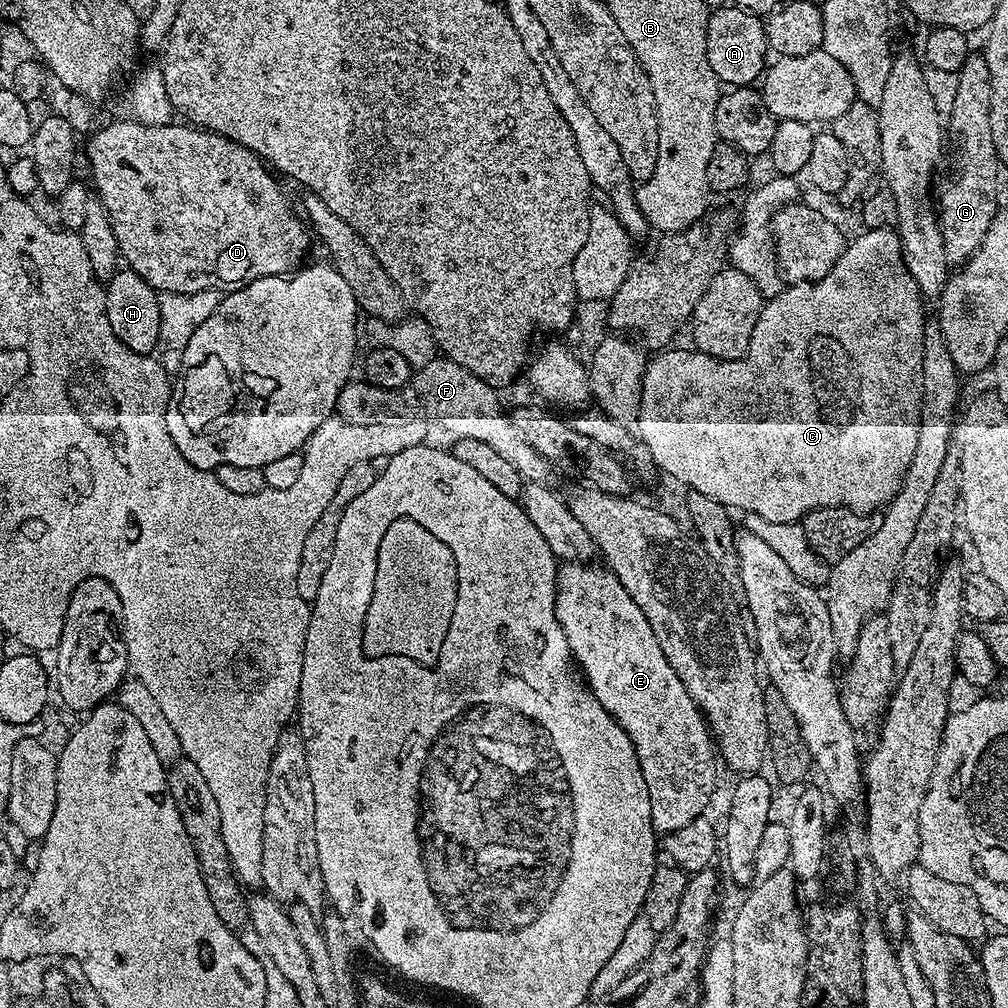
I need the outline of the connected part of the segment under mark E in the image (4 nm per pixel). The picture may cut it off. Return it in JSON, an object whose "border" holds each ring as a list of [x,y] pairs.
{"border":[[[564,562],[557,567],[556,617],[562,626],[562,634],[566,634],[566,642],[572,651],[572,659],[576,661],[589,690],[594,694],[594,698],[598,698],[598,702],[602,702],[604,709],[615,718],[618,726],[622,726],[622,730],[626,730],[626,734],[638,754],[638,766],[642,770],[642,778],[646,778],[646,790],[650,790],[650,818],[657,833],[682,830],[682,826],[687,826],[688,823],[694,822],[694,818],[705,815],[709,811],[707,809],[708,803],[711,802],[712,795],[716,792],[718,753],[714,747],[712,734],[703,712],[696,707],[695,702],[690,698],[690,694],[684,683],[678,678],[678,674],[674,674],[670,662],[666,662],[666,654],[662,654],[662,646],[658,646],[658,638],[654,638],[654,630],[650,630],[650,622],[646,618],[646,614],[642,614],[642,610],[638,610],[638,602],[634,602],[634,598],[630,598],[626,586],[622,586],[622,582],[618,582],[618,578],[611,568],[597,564],[596,562]]]}

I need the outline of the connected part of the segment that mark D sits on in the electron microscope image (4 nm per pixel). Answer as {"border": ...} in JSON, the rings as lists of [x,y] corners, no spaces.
{"border":[[[127,119],[128,120],[120,120],[117,122],[117,124],[108,124],[105,126],[105,128],[100,128],[97,130],[96,133],[93,134],[92,137],[89,138],[88,172],[90,175],[92,175],[92,180],[90,179],[90,184],[91,187],[94,189],[95,195],[102,202],[102,206],[106,209],[106,211],[108,211],[110,226],[114,230],[114,238],[118,238],[118,250],[120,251],[123,263],[127,265],[127,267],[130,267],[135,272],[137,272],[139,276],[146,281],[147,284],[149,284],[152,288],[156,289],[157,293],[173,292],[174,294],[180,295],[194,295],[198,291],[210,291],[212,289],[219,289],[221,286],[223,286],[222,284],[232,284],[228,286],[243,286],[247,284],[248,281],[257,280],[258,278],[262,278],[263,276],[283,276],[301,267],[302,261],[305,259],[305,257],[303,258],[303,256],[306,255],[308,252],[308,236],[310,240],[309,229],[306,227],[305,221],[301,219],[301,217],[298,215],[298,212],[298,217],[296,217],[296,212],[294,209],[292,209],[292,204],[290,201],[288,201],[288,196],[286,193],[284,193],[283,186],[279,184],[279,182],[281,183],[281,181],[277,179],[277,177],[273,175],[271,171],[269,171],[264,161],[261,160],[259,156],[253,154],[246,146],[242,146],[241,144],[239,144],[238,142],[234,142],[230,138],[220,136],[216,132],[209,132],[203,128],[189,126],[187,123],[184,122],[179,122],[180,124],[176,124],[177,122],[169,122],[166,124],[141,124],[135,119]]]}

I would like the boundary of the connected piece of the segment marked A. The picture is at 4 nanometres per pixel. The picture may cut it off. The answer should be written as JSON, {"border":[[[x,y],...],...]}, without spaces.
{"border":[[[731,4],[715,8],[709,13],[706,54],[710,61],[710,68],[721,83],[731,87],[753,85],[765,71],[766,59],[764,60],[764,56],[766,52],[768,53],[768,45],[765,25],[755,13]]]}

